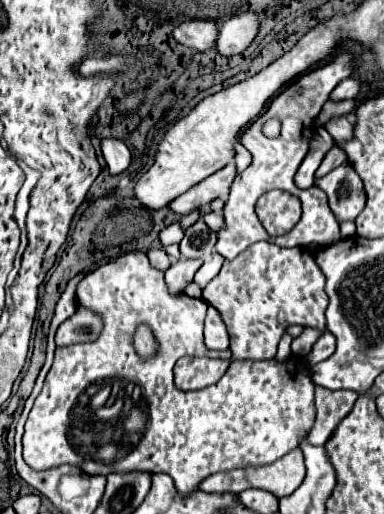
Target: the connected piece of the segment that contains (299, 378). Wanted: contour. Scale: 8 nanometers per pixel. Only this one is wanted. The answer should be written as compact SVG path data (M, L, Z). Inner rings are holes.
M140 251L134 253L126 253L122 257L118 257L112 263L102 265L100 269L88 273L80 285L78 285L78 305L84 307L92 307L96 311L102 313L104 317L104 331L100 335L100 339L96 343L76 343L76 345L68 345L68 347L58 347L56 355L54 355L54 363L52 369L48 371L48 377L44 381L44 389L40 391L40 395L34 401L34 407L28 415L26 421L26 431L22 437L22 445L24 445L24 461L26 463L40 463L40 461L62 461L62 463L78 463L88 475L108 475L108 473L126 473L126 471L148 471L148 473L166 473L174 479L174 485L180 493L192 493L198 489L198 483L202 479L206 479L212 473L218 471L228 471L228 469L238 469L238 467L260 467L260 465L270 465L272 461L284 457L286 453L290 453L292 449L296 449L302 441L302 437L306 437L314 425L316 419L316 405L314 405L314 383L312 377L304 365L304 361L300 363L300 359L290 359L286 363L278 363L276 359L270 361L238 361L232 359L230 351L206 351L204 344L204 321L208 309L208 304L202 298L174 297L168 293L168 287L164 283L164 273L154 269L148 261L148 257ZM138 325L150 325L154 339L158 341L158 349L152 357L142 359L136 349L134 349L134 333L138 329ZM184 355L208 355L208 357L218 357L218 359L230 359L230 365L224 373L224 377L210 385L204 387L200 391L180 391L174 387L174 377L172 377L172 367L174 363L184 357Z

